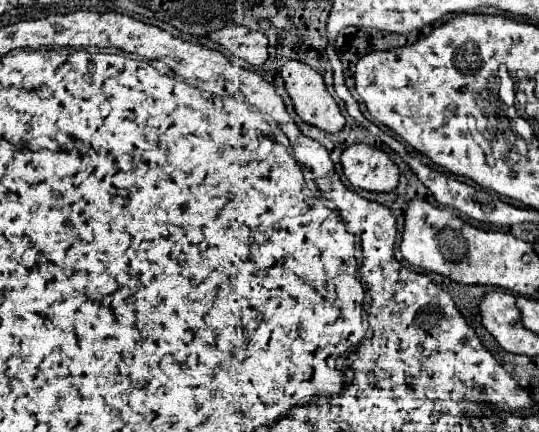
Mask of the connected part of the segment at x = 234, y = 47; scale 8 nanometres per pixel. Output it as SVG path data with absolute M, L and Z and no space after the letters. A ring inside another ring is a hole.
M241 24L215 30L209 38L227 48L231 54L247 60L251 66L261 66L267 60L267 36Z

